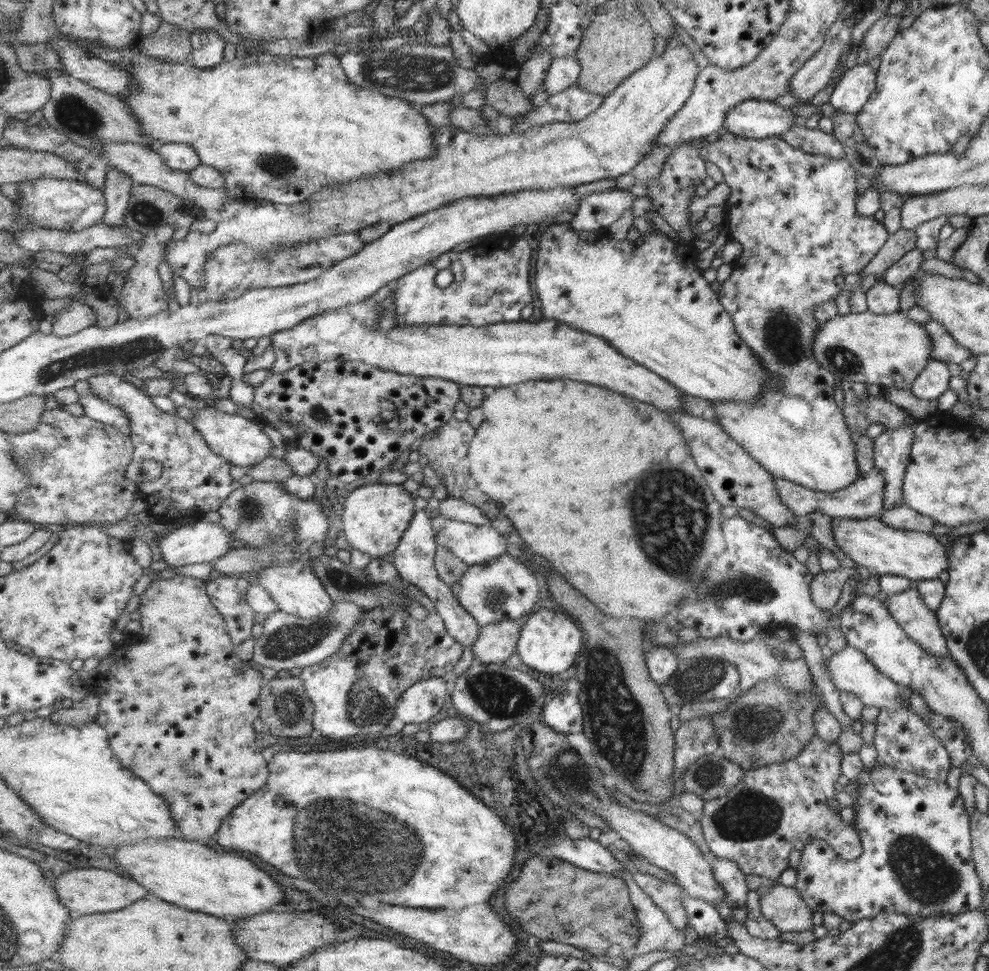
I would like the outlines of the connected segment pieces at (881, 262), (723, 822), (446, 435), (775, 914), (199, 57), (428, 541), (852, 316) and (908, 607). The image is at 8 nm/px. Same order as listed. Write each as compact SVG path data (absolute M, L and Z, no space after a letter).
M905 228L897 229L894 233L888 234L883 246L873 255L873 258L858 273L858 286L861 284L861 276L872 274L874 276L882 274L893 262L899 260L906 252L916 248L915 235L912 230Z
M813 735L811 740L809 740L807 744L803 745L799 754L794 756L792 759L787 759L783 763L772 763L761 767L752 767L747 765L746 771L743 773L741 780L739 780L733 788L730 788L723 796L713 798L711 800L705 800L703 803L703 816L701 819L703 838L709 852L714 854L716 858L726 858L727 860L732 860L747 877L754 875L769 878L769 880L773 881L777 880L782 870L789 867L787 865L787 855L789 854L789 851L793 849L800 851L814 836L824 840L827 846L831 848L831 851L836 853L842 860L853 860L854 858L857 858L860 854L862 854L862 846L860 845L856 828L854 828L852 823L845 823L840 819L839 813L837 813L837 808L831 809L825 805L827 800L834 798L836 790L833 788L833 782L835 782L840 775L841 757L842 754L835 743L826 743L824 740L817 738L816 735Z
M453 418L446 425L443 425L441 429L427 434L418 447L418 452L428 458L430 468L441 479L449 496L465 500L477 506L487 516L487 520L493 521L495 516L501 515L501 509L497 507L497 504L488 495L481 491L479 484L472 478L470 473L468 450L470 449L470 442L475 435L476 428L468 420L460 421Z
M775 884L759 897L759 910L780 932L811 930L811 913L793 887Z
M213 30L192 32L193 58L195 64L203 70L211 70L225 60L226 42Z
M419 510L413 521L403 535L398 549L394 551L393 565L397 567L399 577L405 582L414 584L415 587L422 588L426 596L434 603L434 608L442 616L443 622L447 626L449 635L457 638L463 646L468 646L473 652L473 646L479 638L480 625L477 619L459 602L453 589L446 582L439 578L436 569L436 553L438 545L436 544L436 533L433 529L433 517L428 510Z
M869 311L861 313L836 314L818 326L812 340L812 355L820 367L828 370L839 381L863 382L878 384L881 388L909 388L913 379L923 370L930 358L931 341L925 329L907 319L898 311L891 314L873 314Z
M909 587L897 594L886 594L885 597L887 612L907 637L927 651L927 654L948 658L945 639L937 625L937 616L923 604L916 589Z

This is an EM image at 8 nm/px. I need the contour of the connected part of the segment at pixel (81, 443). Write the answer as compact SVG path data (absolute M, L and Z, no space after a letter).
M45 409L44 415L42 416L42 421L40 425L32 431L27 431L24 433L8 433L10 443L12 444L12 452L14 452L14 457L16 462L24 472L32 478L30 480L27 490L23 490L19 494L19 502L17 504L17 512L21 516L22 521L27 521L30 523L38 523L48 527L61 529L66 526L77 527L78 525L90 525L90 526L108 526L110 524L119 523L119 520L123 520L129 516L131 513L130 508L135 504L135 494L137 495L138 482L133 481L126 477L126 470L128 466L134 460L135 445L131 440L129 432L120 429L117 426L111 426L104 422L99 422L94 418L89 418L84 414L81 416L73 416L65 409Z

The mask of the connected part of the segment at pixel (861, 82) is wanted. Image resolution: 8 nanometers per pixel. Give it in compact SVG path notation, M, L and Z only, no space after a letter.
M867 63L854 65L835 84L828 98L829 104L834 110L855 115L875 88L875 78L876 73Z

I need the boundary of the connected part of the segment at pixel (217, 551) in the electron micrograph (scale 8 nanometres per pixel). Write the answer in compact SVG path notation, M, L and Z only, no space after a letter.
M196 520L192 525L183 525L173 529L165 536L160 537L159 547L163 561L171 567L181 567L190 564L210 563L213 564L227 552L231 552L231 542L234 540L233 533L229 533L221 524L210 524Z

